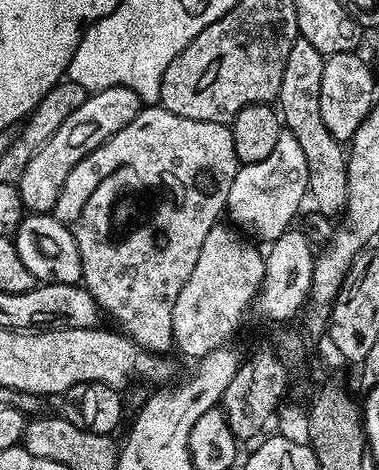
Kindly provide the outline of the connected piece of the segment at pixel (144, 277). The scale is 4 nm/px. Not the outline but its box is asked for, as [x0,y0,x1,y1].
[52,104,239,355]

